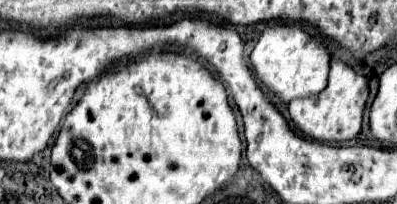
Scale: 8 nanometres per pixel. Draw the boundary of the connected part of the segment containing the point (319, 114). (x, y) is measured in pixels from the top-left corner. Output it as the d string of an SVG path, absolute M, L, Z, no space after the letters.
M333 59L327 87L315 97L293 99L289 103L289 115L291 121L301 129L301 133L315 141L329 141L329 143L349 141L355 139L357 133L361 131L361 119L367 99L369 99L369 81L363 75L355 73L353 67L343 63L341 59Z

